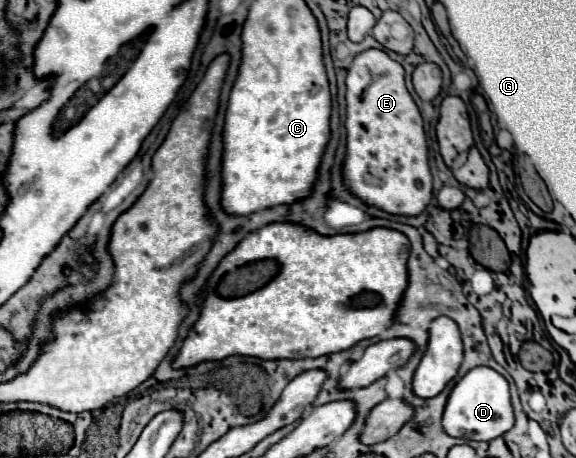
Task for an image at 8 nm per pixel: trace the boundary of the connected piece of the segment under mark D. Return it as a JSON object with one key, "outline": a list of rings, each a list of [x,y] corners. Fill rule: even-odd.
{"outline":[[[478,366],[470,370],[452,390],[442,426],[450,436],[466,438],[466,440],[494,440],[498,436],[504,436],[514,426],[514,408],[510,400],[510,384],[508,380],[488,366]]]}

